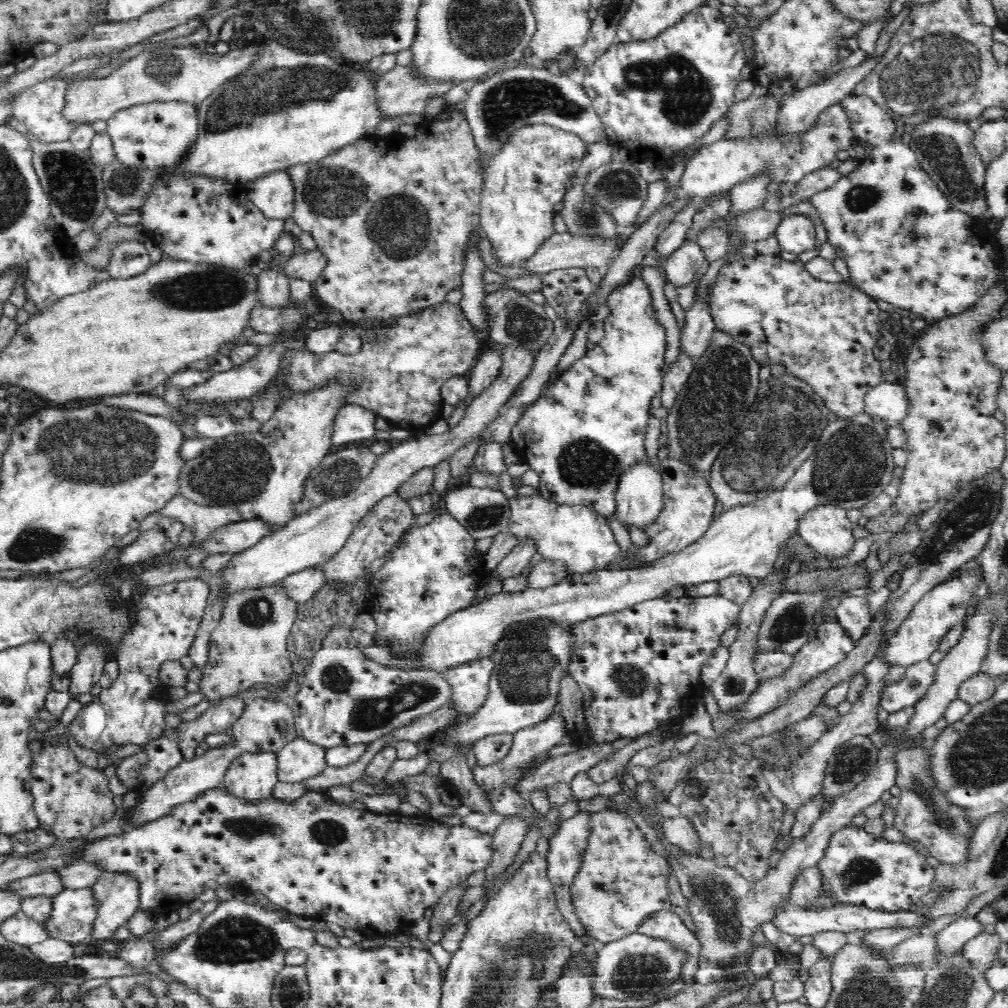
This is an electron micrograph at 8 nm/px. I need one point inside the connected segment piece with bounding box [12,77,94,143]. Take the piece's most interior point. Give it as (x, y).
(40, 108)

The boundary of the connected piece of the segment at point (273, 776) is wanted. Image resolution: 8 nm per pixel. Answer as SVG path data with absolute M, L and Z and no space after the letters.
M244 752L230 762L220 786L242 802L258 804L273 798L278 781L276 753Z

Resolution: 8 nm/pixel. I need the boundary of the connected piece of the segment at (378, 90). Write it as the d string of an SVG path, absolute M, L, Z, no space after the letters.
M396 65L380 76L374 76L374 101L382 119L404 115L424 115L427 102L436 94L446 94L456 84L454 81L432 83L414 79L408 65Z

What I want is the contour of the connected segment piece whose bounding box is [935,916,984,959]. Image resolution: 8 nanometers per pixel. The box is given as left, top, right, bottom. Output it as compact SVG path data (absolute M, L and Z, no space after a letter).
M975 916L958 918L944 928L939 928L935 935L938 939L940 959L961 951L968 940L976 938L982 930L984 930L984 926L978 922Z

